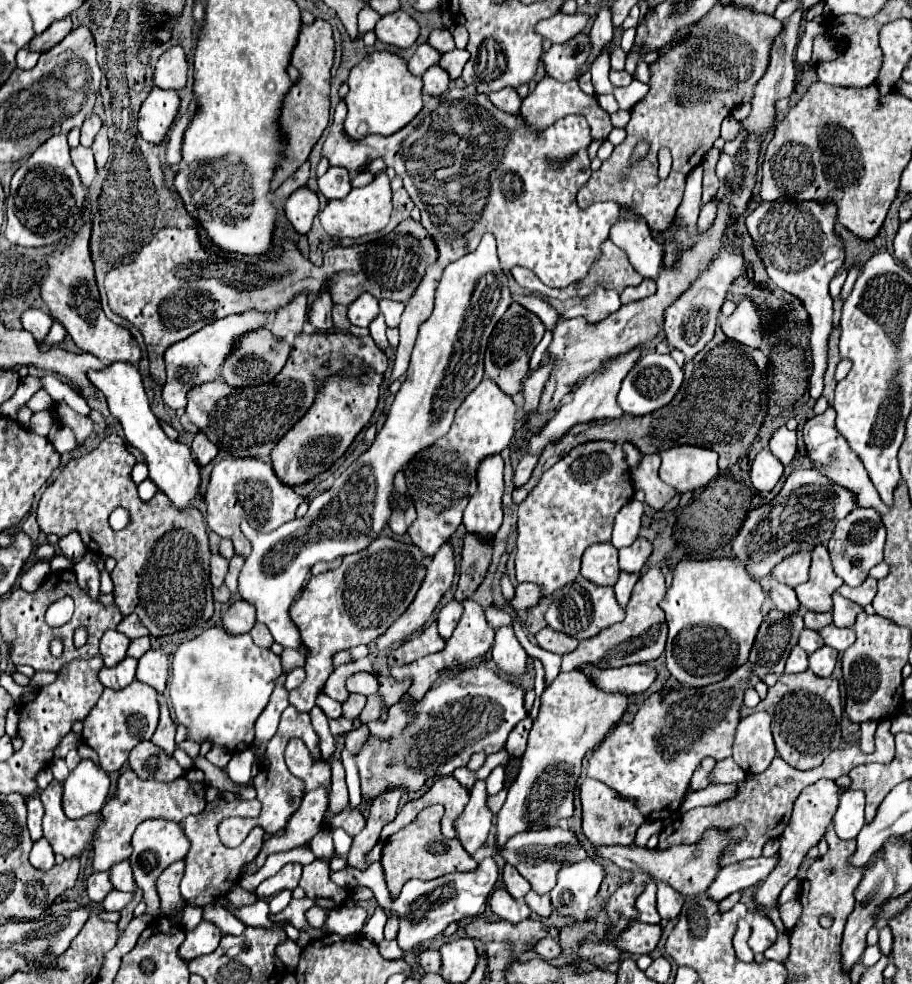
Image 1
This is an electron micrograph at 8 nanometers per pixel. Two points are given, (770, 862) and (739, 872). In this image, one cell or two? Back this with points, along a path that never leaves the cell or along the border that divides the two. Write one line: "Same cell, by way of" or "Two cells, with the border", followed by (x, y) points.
Same cell, by way of (756, 870)

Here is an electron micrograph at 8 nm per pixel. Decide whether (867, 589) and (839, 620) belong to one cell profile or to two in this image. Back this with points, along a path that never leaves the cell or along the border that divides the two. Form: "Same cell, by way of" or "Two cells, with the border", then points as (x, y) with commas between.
Two cells, with the border (837, 592), (842, 597), (849, 599), (852, 603), (857, 603), (863, 608)

